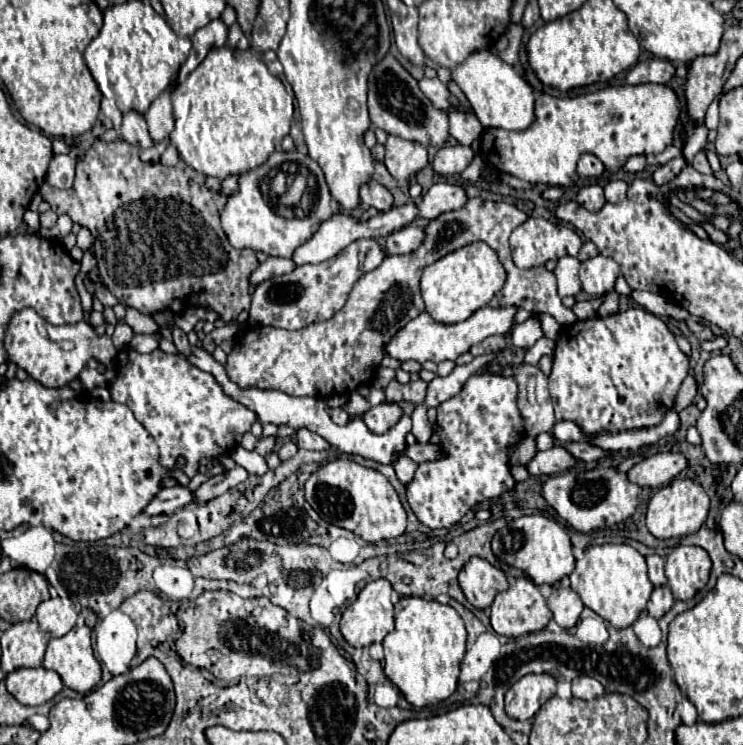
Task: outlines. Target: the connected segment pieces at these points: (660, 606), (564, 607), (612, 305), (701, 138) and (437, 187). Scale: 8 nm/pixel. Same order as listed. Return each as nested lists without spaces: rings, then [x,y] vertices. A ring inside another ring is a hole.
[[[657,586],[649,598],[649,604],[647,604],[647,610],[653,618],[661,618],[665,612],[671,610],[671,606],[675,604],[675,598],[669,590],[669,586]]]
[[[559,588],[549,596],[549,608],[553,612],[553,620],[561,628],[573,628],[583,612],[581,598],[571,588]]]
[[[615,290],[608,292],[605,295],[603,303],[597,310],[598,315],[601,317],[607,317],[611,314],[617,313],[619,310],[619,298],[620,295]]]
[[[705,126],[695,128],[695,132],[693,132],[693,136],[691,136],[689,144],[683,148],[683,152],[685,152],[685,160],[687,160],[687,162],[691,162],[691,160],[693,160],[693,156],[695,156],[699,150],[703,150],[703,148],[705,148],[707,132],[709,132],[709,130],[707,130]]]
[[[433,184],[421,200],[417,200],[419,208],[419,218],[423,220],[435,220],[439,214],[449,212],[449,210],[459,210],[467,202],[465,190],[461,186],[453,184]]]

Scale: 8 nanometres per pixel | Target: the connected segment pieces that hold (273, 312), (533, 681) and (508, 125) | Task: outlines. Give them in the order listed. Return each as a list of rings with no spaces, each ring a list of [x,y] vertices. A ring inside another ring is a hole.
[[[373,238],[355,240],[337,256],[321,264],[297,266],[291,274],[283,274],[259,284],[251,296],[249,316],[261,316],[261,326],[275,326],[283,330],[301,330],[313,322],[325,322],[343,308],[353,284],[365,272],[375,270],[385,256],[385,250]]]
[[[527,674],[517,684],[513,684],[505,694],[505,712],[509,717],[520,721],[529,720],[545,704],[551,696],[555,696],[555,678],[549,674]]]
[[[491,48],[473,52],[467,56],[463,64],[451,68],[451,78],[463,90],[469,100],[475,116],[483,124],[483,128],[505,128],[505,130],[525,130],[533,120],[535,96],[533,88],[527,84],[523,76],[515,72],[515,68],[503,62]]]

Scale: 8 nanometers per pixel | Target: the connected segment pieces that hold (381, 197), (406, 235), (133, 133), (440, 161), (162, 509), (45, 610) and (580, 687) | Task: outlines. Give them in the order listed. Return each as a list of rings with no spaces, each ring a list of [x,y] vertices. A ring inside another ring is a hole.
[[[371,180],[361,186],[361,204],[365,208],[377,208],[379,212],[387,212],[393,206],[393,196],[377,180]]]
[[[405,226],[387,238],[387,254],[409,254],[417,250],[425,240],[423,226]]]
[[[139,112],[123,114],[123,124],[121,124],[119,134],[125,142],[135,144],[139,148],[151,148],[153,146],[153,140],[147,132],[147,122],[145,122],[143,114],[139,114]]]
[[[445,146],[439,148],[439,152],[433,158],[433,170],[439,176],[451,176],[451,174],[461,174],[477,156],[477,152],[471,146]]]
[[[177,484],[171,488],[163,488],[163,492],[159,492],[159,496],[155,496],[155,500],[151,500],[151,504],[145,508],[145,512],[147,514],[171,514],[175,510],[189,506],[191,502],[197,502],[195,492]]]
[[[49,598],[37,608],[37,622],[43,632],[49,636],[65,636],[77,622],[77,612],[71,600]]]
[[[581,676],[573,680],[573,696],[581,698],[581,700],[593,700],[597,696],[603,696],[605,688],[599,680],[589,678],[589,676]]]

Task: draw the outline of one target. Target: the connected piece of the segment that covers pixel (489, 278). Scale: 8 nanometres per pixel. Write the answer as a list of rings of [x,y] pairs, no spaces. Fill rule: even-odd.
[[[473,242],[429,264],[423,270],[421,294],[425,300],[425,310],[433,316],[433,320],[441,324],[457,324],[467,320],[475,310],[487,306],[503,284],[505,268],[499,262],[497,252],[485,242]]]

